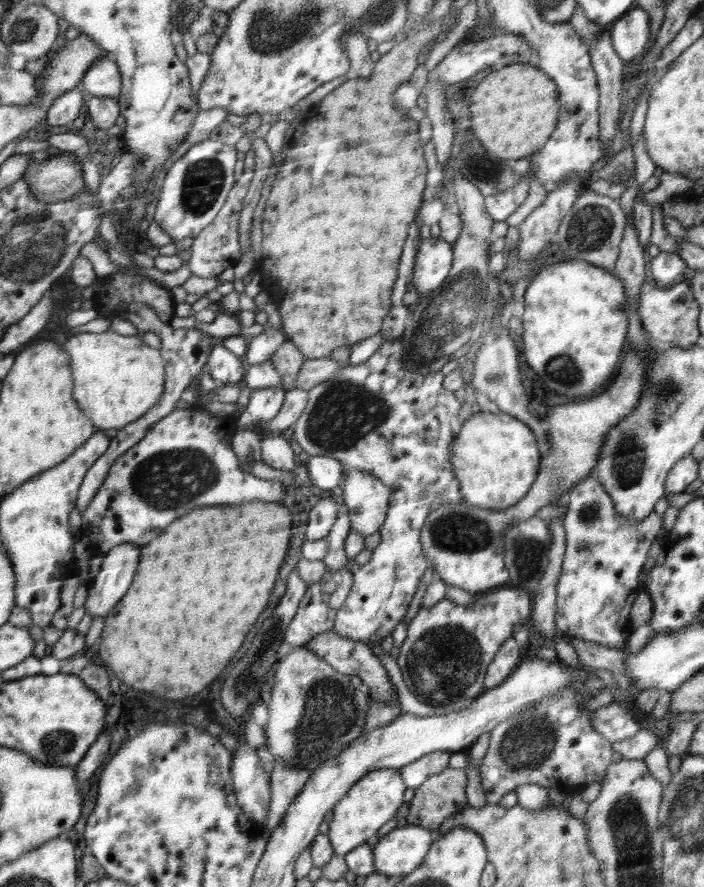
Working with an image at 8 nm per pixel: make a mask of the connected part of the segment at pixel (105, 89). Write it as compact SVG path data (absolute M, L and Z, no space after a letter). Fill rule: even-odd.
M104 57L83 76L86 90L94 97L118 99L122 90L121 74L118 65L110 58Z

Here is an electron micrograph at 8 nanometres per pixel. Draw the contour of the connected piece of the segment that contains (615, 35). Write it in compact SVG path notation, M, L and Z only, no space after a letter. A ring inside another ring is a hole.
M642 8L629 9L615 22L614 30L609 34L616 54L622 60L632 61L646 48L647 42L652 36L652 33L650 33L650 17Z

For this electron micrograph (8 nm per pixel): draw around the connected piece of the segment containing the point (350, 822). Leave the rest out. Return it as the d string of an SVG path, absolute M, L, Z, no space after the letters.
M393 768L369 772L353 784L334 806L332 821L329 822L326 835L331 842L334 855L343 857L354 851L356 847L373 842L380 827L384 826L388 820L392 820L402 806L402 797L406 789L401 770Z

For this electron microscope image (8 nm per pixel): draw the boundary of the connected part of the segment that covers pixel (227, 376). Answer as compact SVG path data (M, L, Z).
M221 344L214 345L205 370L217 383L236 383L243 380L246 372L246 363L243 358L226 350Z

